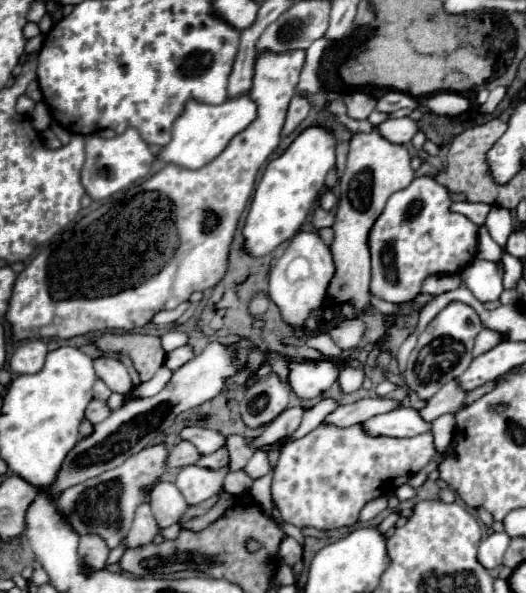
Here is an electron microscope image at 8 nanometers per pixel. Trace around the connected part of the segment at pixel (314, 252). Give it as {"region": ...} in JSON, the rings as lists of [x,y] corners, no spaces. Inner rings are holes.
{"region":[[[299,231],[287,245],[285,253],[277,259],[269,275],[269,297],[281,309],[281,317],[287,325],[301,325],[313,309],[321,307],[333,273],[335,273],[335,265],[333,265],[331,251],[323,243],[319,233]]]}

